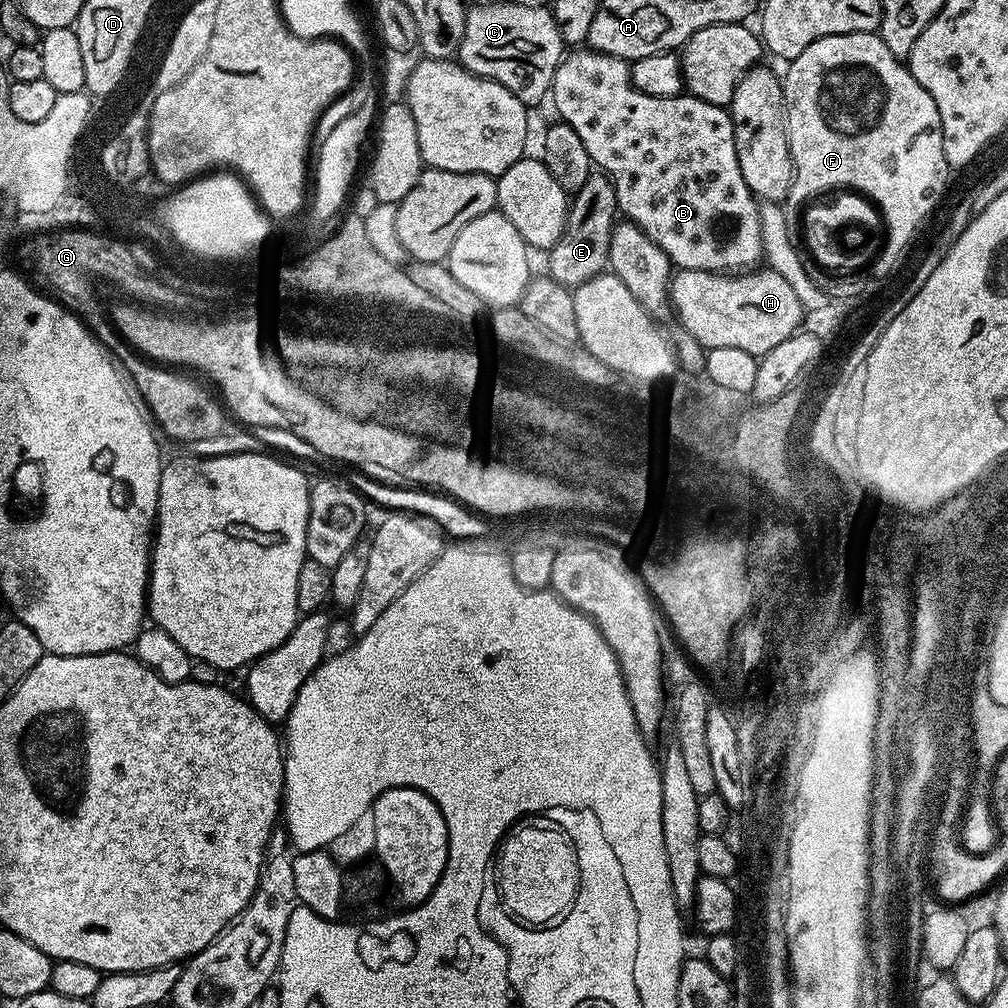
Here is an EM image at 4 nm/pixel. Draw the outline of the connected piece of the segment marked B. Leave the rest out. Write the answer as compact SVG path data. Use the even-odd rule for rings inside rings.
M572 50L560 61L554 70L550 101L556 107L556 112L563 123L568 124L582 138L582 146L586 146L586 154L592 159L593 165L601 172L607 172L616 188L616 206L624 212L631 223L636 224L646 235L667 254L677 269L706 270L707 272L722 272L725 274L739 274L745 270L752 270L765 259L762 246L762 226L760 225L760 204L752 191L746 186L746 178L742 178L742 170L738 170L738 150L734 146L734 126L727 107L711 104L691 94L679 96L651 96L642 94L632 84L632 70L629 61L619 60L605 52L591 50Z

